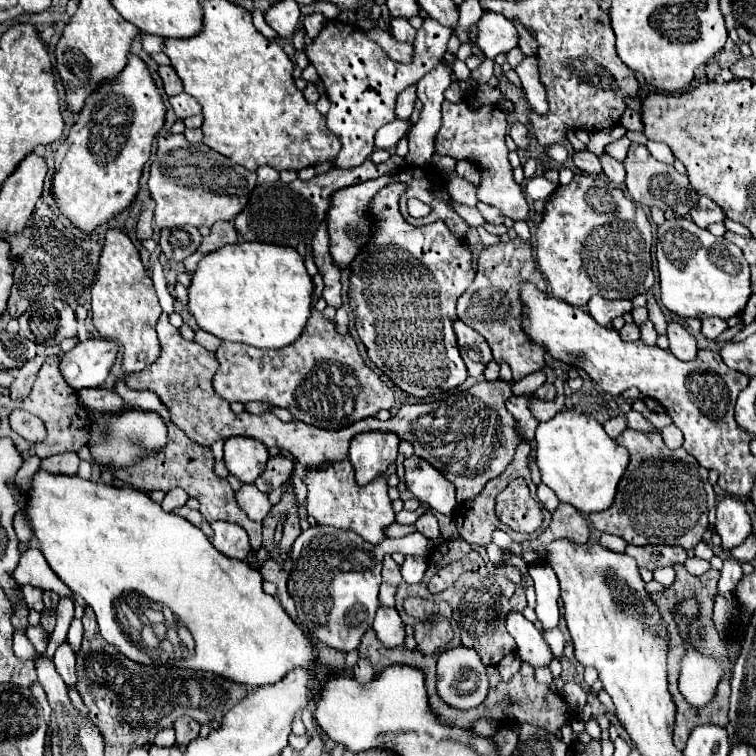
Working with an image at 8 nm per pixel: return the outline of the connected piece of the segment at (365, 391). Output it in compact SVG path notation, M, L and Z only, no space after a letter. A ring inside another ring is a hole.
M312 308L310 322L306 322L302 338L294 340L290 346L284 346L280 350L260 350L238 342L222 342L222 346L216 350L216 358L220 366L218 372L214 374L212 384L216 394L220 394L220 398L224 398L226 402L242 402L242 404L252 400L270 402L278 408L290 410L298 420L318 428L338 430L362 418L376 416L378 410L382 408L390 410L394 406L394 392L380 380L376 372L372 372L370 366L366 366L352 336L338 334L334 330L334 322L326 320L322 312L318 312L316 308Z

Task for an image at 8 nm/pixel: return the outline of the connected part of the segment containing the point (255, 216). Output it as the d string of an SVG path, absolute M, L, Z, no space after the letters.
M390 156L382 164L374 164L372 160L366 160L362 166L356 166L354 170L328 170L326 174L318 174L312 180L300 180L296 178L294 182L286 184L282 180L256 186L254 194L250 196L250 202L234 218L234 226L242 240L256 240L256 242L266 242L266 244L280 244L280 246L290 246L296 248L298 244L304 244L306 240L312 240L318 226L326 220L326 212L330 206L330 196L338 188L346 188L352 184L366 182L370 178L380 178L384 174L394 174L404 168L404 158L400 156Z

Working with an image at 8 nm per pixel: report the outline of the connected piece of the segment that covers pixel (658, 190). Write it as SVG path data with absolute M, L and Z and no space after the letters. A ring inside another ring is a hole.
M630 144L628 156L624 160L624 168L626 168L626 188L628 194L632 196L634 202L642 204L642 206L656 206L660 210L676 210L678 214L686 216L686 212L690 208L696 206L698 202L698 194L694 190L690 190L692 186L682 186L676 182L676 170L674 166L662 164L656 158L652 158L652 154L648 152L648 148L644 144Z

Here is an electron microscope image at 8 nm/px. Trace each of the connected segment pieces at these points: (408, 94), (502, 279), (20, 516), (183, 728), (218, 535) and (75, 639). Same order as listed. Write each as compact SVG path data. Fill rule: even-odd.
M410 86L396 100L396 116L410 118L412 110L414 110L414 102L416 102L416 86Z
M516 238L506 244L500 242L488 246L480 252L476 264L476 278L470 288L458 298L458 318L486 338L496 362L504 358L510 364L514 380L522 380L528 374L544 368L544 350L536 346L520 328L522 304L518 292L522 282L534 282L536 286L540 286L540 290L546 290L546 280L532 258L530 242Z
M24 508L14 516L14 530L18 534L18 540L24 540L24 542L30 542L32 538L32 530L26 522L26 514L24 514Z
M178 718L178 722L174 724L174 730L176 730L176 742L180 746L188 746L190 740L194 740L198 736L198 730L200 730L200 724L194 722L192 718Z
M224 520L212 522L210 526L214 530L212 544L218 552L222 552L224 556L230 556L230 558L238 558L238 560L246 558L246 554L250 552L250 542L248 542L246 530L238 528L236 524L224 522Z
M74 618L74 620L72 620L72 624L70 624L70 632L68 632L66 642L68 642L68 644L70 644L70 648L78 654L80 644L82 644L82 622L80 622L78 618Z

